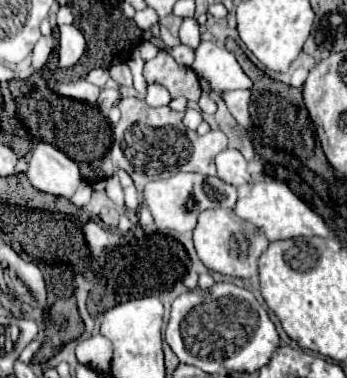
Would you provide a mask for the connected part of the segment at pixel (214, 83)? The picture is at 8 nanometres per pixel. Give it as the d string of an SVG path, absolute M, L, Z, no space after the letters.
M202 42L196 48L196 60L192 70L208 80L212 92L230 92L252 88L252 80L244 74L236 56L216 42Z

